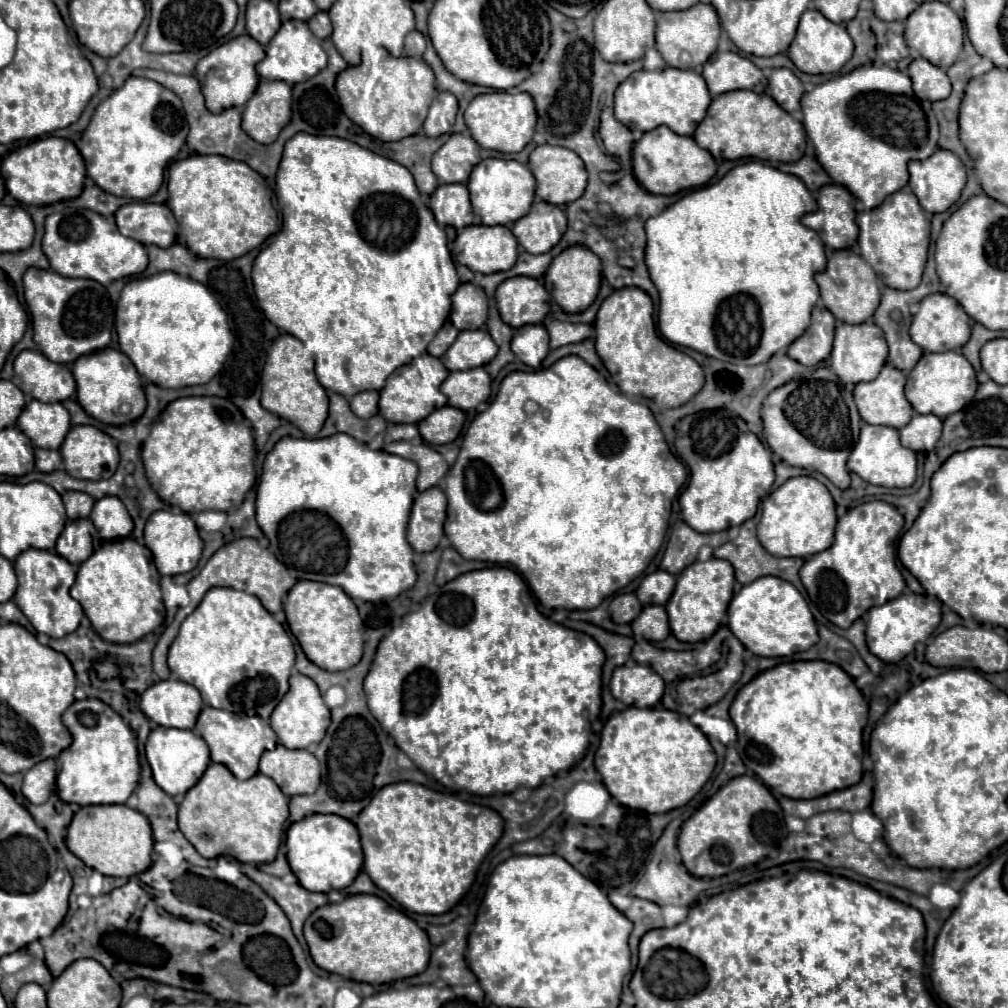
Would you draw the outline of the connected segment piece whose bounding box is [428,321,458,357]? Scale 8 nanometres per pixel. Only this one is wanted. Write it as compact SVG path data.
M446 321L446 323L442 325L442 329L436 333L436 337L430 341L428 353L430 353L432 357L440 357L440 355L454 343L456 337L458 337L458 329L454 329L454 325L450 325L450 321Z

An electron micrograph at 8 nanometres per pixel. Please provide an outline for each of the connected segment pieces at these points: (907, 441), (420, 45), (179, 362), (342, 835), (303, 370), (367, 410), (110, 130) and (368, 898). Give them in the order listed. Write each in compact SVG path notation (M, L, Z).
M914 415L906 427L900 429L900 441L904 447L916 453L932 451L942 433L942 419L936 415Z
M412 31L412 33L406 35L404 53L406 53L408 57L416 57L416 59L420 59L422 53L424 53L424 49L426 49L426 39L424 39L418 31Z
M156 273L130 281L116 307L116 333L120 351L126 353L138 373L162 389L180 389L208 383L232 351L232 331L224 309L198 281L176 273Z
M310 815L290 825L286 833L288 863L298 883L308 891L328 893L332 889L348 887L362 867L362 847L358 829L344 817L334 815Z
M284 333L272 343L266 355L266 365L262 369L260 403L270 413L276 413L278 417L294 423L308 437L314 437L322 429L328 417L328 395L314 375L314 359L306 353L302 341L298 341L294 335Z
M362 391L356 393L350 401L350 409L354 415L362 419L370 419L378 413L378 391Z
M130 77L96 107L76 145L86 161L88 177L100 189L116 197L148 199L160 189L164 169L178 155L186 135L188 125L180 99L156 81Z
M350 895L342 903L328 903L316 909L304 925L304 939L308 943L314 963L350 981L382 985L396 979L412 977L428 967L430 941L408 915L390 907L376 895Z

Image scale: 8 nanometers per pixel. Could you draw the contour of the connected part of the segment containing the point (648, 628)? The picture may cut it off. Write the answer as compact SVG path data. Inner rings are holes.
M648 605L642 613L632 621L632 631L636 637L644 637L648 641L662 641L670 635L668 615L662 605Z

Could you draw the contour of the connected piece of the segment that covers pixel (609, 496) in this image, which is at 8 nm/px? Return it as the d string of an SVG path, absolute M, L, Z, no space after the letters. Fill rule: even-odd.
M568 355L556 361L548 369L540 369L532 373L514 371L506 375L490 407L474 417L474 421L470 423L464 435L458 459L444 477L444 493L448 497L448 517L444 523L444 533L450 539L452 547L458 549L458 553L462 553L462 557L508 565L516 569L528 581L536 599L544 607L594 609L608 595L616 593L618 589L626 587L632 579L636 579L654 559L666 535L672 503L679 495L686 479L688 479L687 469L684 469L684 465L670 453L652 411L646 405L632 401L628 395L614 391L608 385L608 381L582 357Z

